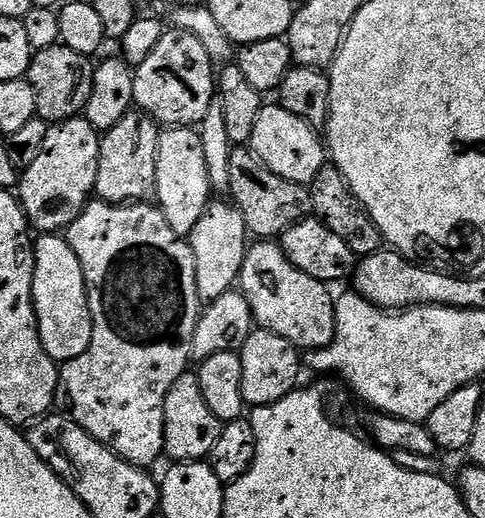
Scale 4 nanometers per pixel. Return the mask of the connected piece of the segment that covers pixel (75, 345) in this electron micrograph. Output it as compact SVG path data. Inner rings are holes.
M44 235L35 242L36 266L32 298L36 308L36 326L42 347L58 363L78 359L90 347L92 316L82 263L67 240L60 235Z

